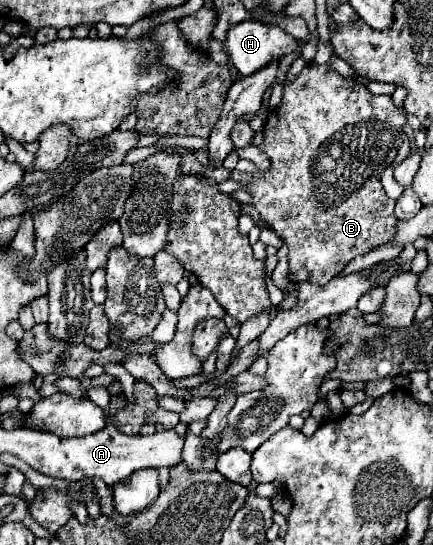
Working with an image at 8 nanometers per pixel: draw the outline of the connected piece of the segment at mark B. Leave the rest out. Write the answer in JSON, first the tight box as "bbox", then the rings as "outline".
{"bbox":[230,62,406,284],"outline":[[[308,62],[304,66],[304,70],[288,84],[284,84],[284,94],[282,94],[282,104],[278,108],[274,108],[270,112],[270,116],[266,118],[264,124],[264,140],[258,146],[268,158],[270,158],[270,170],[256,170],[254,174],[248,172],[238,172],[234,170],[230,180],[236,182],[246,182],[248,184],[248,194],[252,196],[252,206],[256,206],[258,214],[260,214],[260,224],[258,226],[266,226],[270,230],[274,230],[278,234],[278,238],[288,246],[288,262],[290,262],[290,280],[292,282],[310,282],[310,284],[326,284],[328,280],[332,280],[332,276],[338,276],[338,272],[344,270],[344,266],[356,258],[358,254],[364,254],[372,248],[378,248],[382,244],[386,244],[392,234],[394,234],[394,224],[396,224],[396,216],[394,216],[394,200],[386,196],[382,182],[376,180],[382,176],[384,168],[392,164],[392,160],[396,158],[396,152],[402,144],[402,136],[400,130],[406,122],[406,114],[404,110],[396,108],[390,100],[390,96],[378,96],[368,92],[368,88],[364,84],[352,82],[350,78],[342,78],[338,76],[328,64],[314,64]]]}

